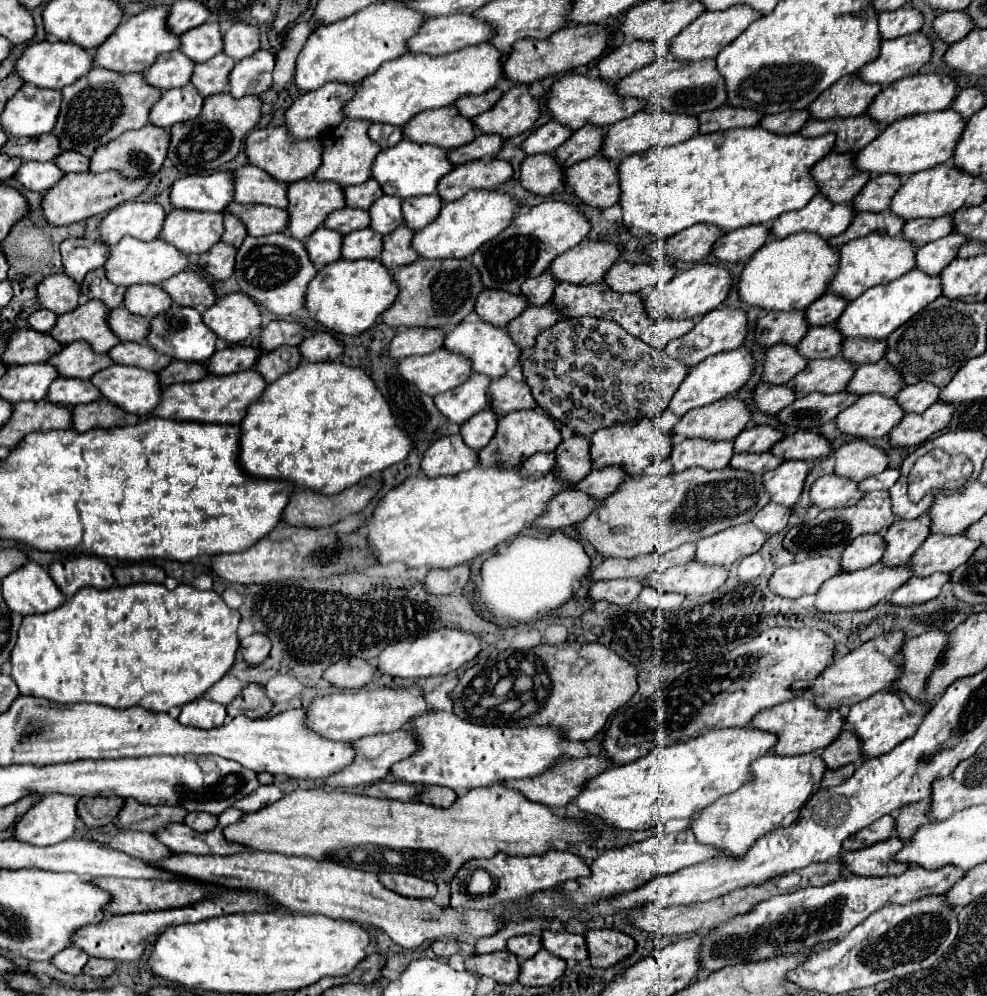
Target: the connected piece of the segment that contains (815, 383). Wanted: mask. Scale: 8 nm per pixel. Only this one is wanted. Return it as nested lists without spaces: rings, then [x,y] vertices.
[[[832,357],[832,359],[816,359],[808,361],[806,369],[794,375],[790,381],[792,389],[798,395],[808,395],[808,393],[836,393],[844,391],[846,381],[854,373],[854,365],[846,363],[842,357]]]

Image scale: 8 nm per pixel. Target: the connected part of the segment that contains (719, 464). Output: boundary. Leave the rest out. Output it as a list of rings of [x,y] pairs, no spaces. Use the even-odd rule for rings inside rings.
[[[684,439],[672,445],[672,473],[680,473],[690,467],[702,469],[724,469],[734,455],[734,441],[700,441]]]

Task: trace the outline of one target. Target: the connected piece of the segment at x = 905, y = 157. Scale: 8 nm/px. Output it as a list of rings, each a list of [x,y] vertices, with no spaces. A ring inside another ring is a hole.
[[[952,109],[912,115],[912,117],[894,121],[892,125],[882,129],[880,135],[870,145],[866,145],[854,155],[854,167],[858,171],[872,173],[872,175],[892,173],[898,177],[908,177],[916,171],[936,167],[940,163],[946,163],[952,157],[952,149],[964,129],[964,123],[966,121]]]

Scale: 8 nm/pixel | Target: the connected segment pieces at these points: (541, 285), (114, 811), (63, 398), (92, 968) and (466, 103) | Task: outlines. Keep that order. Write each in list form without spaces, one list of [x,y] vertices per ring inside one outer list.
[[[544,271],[544,275],[526,281],[526,283],[522,285],[520,293],[526,297],[528,305],[542,307],[542,305],[550,303],[550,297],[552,297],[552,289],[554,289],[554,285],[556,285],[556,281],[552,279],[550,271]]]
[[[80,797],[78,817],[86,827],[104,827],[116,819],[122,803],[122,797]]]
[[[58,377],[52,381],[52,385],[48,387],[48,395],[46,399],[56,403],[56,405],[64,405],[64,407],[74,407],[80,403],[90,403],[96,401],[100,397],[100,391],[84,379],[66,379],[66,377]]]
[[[90,959],[84,965],[84,973],[92,975],[92,977],[106,977],[106,975],[114,973],[114,967],[116,967],[116,963],[112,959]]]
[[[498,85],[498,87],[488,89],[488,91],[482,93],[482,95],[464,95],[464,97],[458,97],[458,101],[456,101],[454,105],[456,105],[456,109],[458,109],[464,117],[472,119],[472,117],[476,117],[476,115],[488,111],[488,109],[502,97],[502,93],[504,93],[504,89]]]

